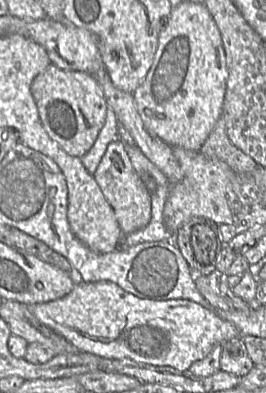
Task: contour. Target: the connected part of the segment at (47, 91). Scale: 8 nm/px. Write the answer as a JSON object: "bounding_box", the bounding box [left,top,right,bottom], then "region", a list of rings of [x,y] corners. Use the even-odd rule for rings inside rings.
{"bounding_box":[31,64,108,157],"region":[[[50,64],[31,85],[41,123],[49,137],[69,155],[83,157],[101,131],[108,103],[95,77],[86,72],[60,69]]]}

